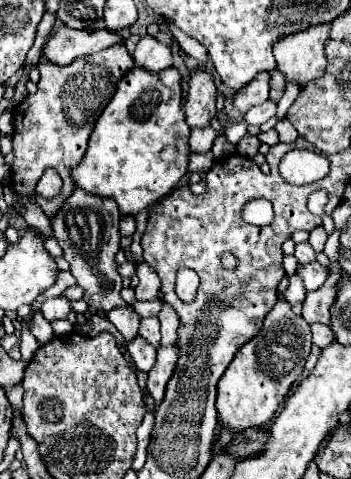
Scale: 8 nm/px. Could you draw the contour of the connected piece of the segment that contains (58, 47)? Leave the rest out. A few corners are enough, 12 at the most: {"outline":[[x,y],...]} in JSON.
{"outline":[[61,23],[45,41],[49,63],[69,65],[115,43],[119,33],[89,33]]}

